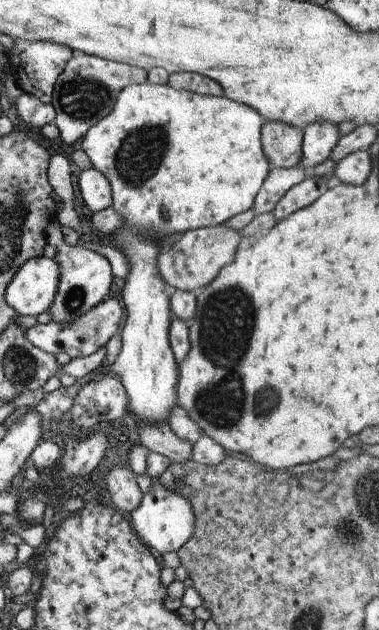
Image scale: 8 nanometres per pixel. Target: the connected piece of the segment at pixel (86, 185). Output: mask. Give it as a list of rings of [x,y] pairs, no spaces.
[[[92,167],[80,172],[78,190],[83,203],[90,209],[90,212],[94,213],[111,206],[110,184],[98,170]]]

